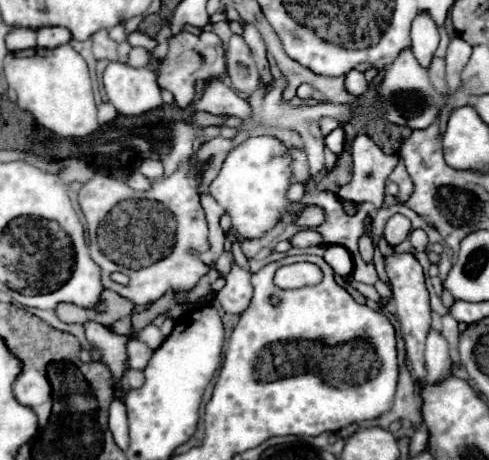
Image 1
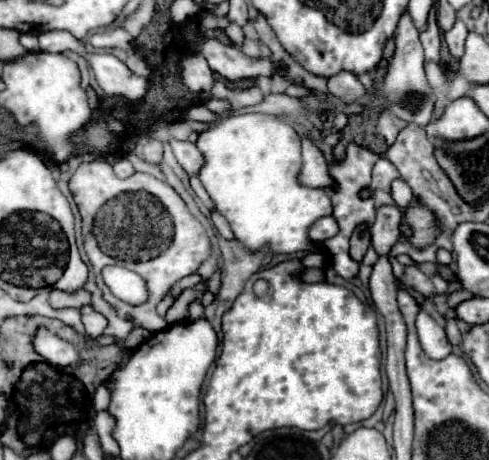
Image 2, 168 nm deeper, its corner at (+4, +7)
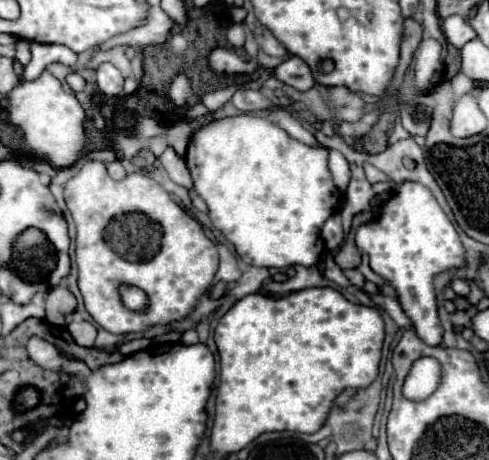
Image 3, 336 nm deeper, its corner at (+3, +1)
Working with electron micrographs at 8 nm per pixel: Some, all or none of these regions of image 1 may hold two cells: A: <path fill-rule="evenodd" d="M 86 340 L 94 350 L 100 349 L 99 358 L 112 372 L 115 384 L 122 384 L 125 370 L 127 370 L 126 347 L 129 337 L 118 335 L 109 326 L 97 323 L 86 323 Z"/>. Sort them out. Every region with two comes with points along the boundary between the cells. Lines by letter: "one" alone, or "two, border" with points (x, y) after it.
A: one

